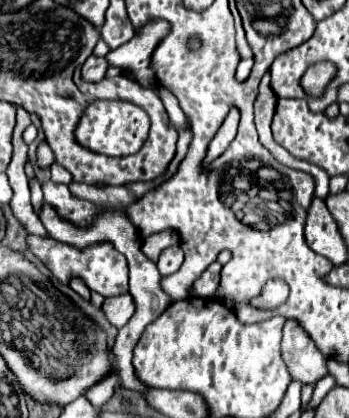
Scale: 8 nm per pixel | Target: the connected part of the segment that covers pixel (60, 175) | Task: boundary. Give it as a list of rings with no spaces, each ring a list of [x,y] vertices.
[[[53,163],[50,167],[51,179],[56,183],[64,183],[70,185],[72,183],[72,175],[58,163]]]

